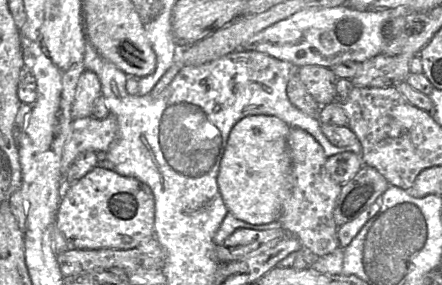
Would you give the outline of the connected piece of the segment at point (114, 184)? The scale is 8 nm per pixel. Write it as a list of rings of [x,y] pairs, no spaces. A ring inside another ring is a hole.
[[[96,165],[76,183],[64,186],[55,226],[71,248],[128,250],[154,236],[154,216],[153,193],[145,183]]]

